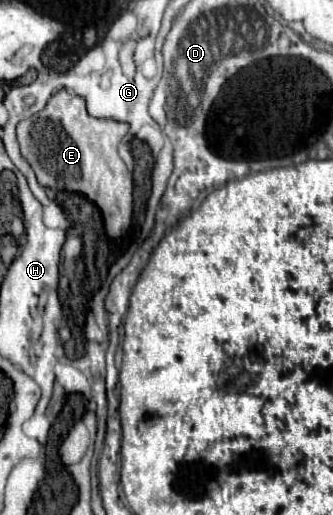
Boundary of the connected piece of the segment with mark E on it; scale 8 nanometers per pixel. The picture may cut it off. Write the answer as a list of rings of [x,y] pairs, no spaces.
[[[65,89],[57,91],[43,111],[21,123],[29,127],[31,155],[27,161],[37,181],[43,187],[83,193],[101,209],[109,239],[123,237],[131,225],[133,179],[117,153],[117,145],[129,131],[127,123],[91,117],[85,109],[85,99]]]

